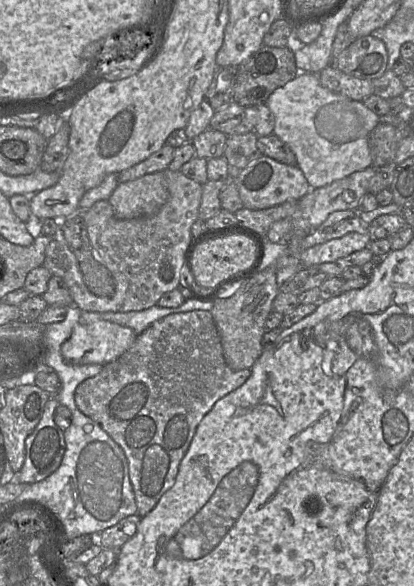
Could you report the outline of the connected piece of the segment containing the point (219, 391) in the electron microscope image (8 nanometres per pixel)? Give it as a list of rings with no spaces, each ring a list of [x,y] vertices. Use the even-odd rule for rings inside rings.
[[[193,310],[183,313],[174,313],[155,321],[143,333],[138,334],[134,344],[114,361],[103,366],[102,370],[92,378],[82,381],[76,388],[74,399],[79,410],[97,422],[108,435],[123,449],[129,465],[129,478],[135,494],[137,514],[144,517],[159,502],[160,498],[175,483],[179,465],[185,456],[196,429],[203,417],[212,409],[214,404],[243,385],[251,375],[251,369],[232,370],[226,363],[223,354],[221,339],[210,311]]]

